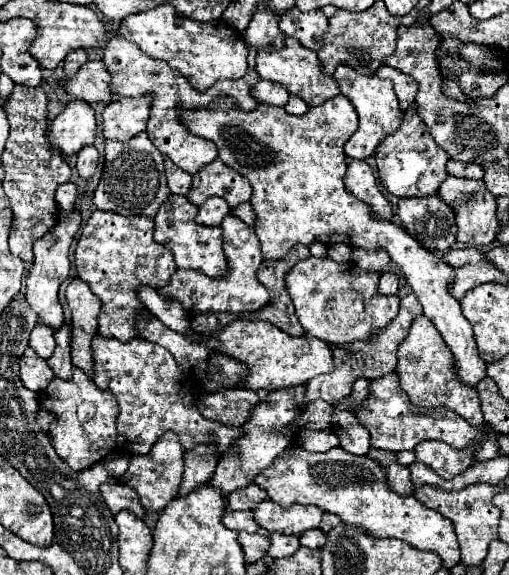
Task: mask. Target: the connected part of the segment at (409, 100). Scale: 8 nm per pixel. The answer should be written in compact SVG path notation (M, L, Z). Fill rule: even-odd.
M381 66L375 74L377 74L379 78L389 78L389 80L393 82L395 94L397 94L397 98L399 98L399 106L401 106L401 110L405 112L405 110L413 104L413 100L415 100L417 82L415 82L411 76L399 72L399 70L391 68L391 66Z

